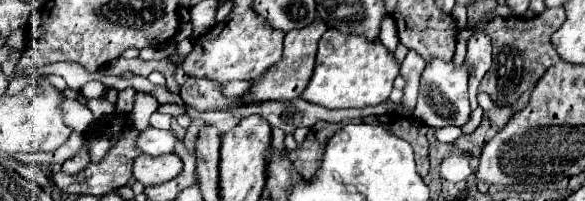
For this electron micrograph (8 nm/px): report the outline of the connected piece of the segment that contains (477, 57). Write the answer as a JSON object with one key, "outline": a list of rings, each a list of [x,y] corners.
{"outline":[[[477,32],[475,36],[469,38],[467,62],[473,64],[471,82],[469,82],[469,102],[473,111],[477,108],[477,94],[481,78],[491,68],[491,38],[485,32]]]}

